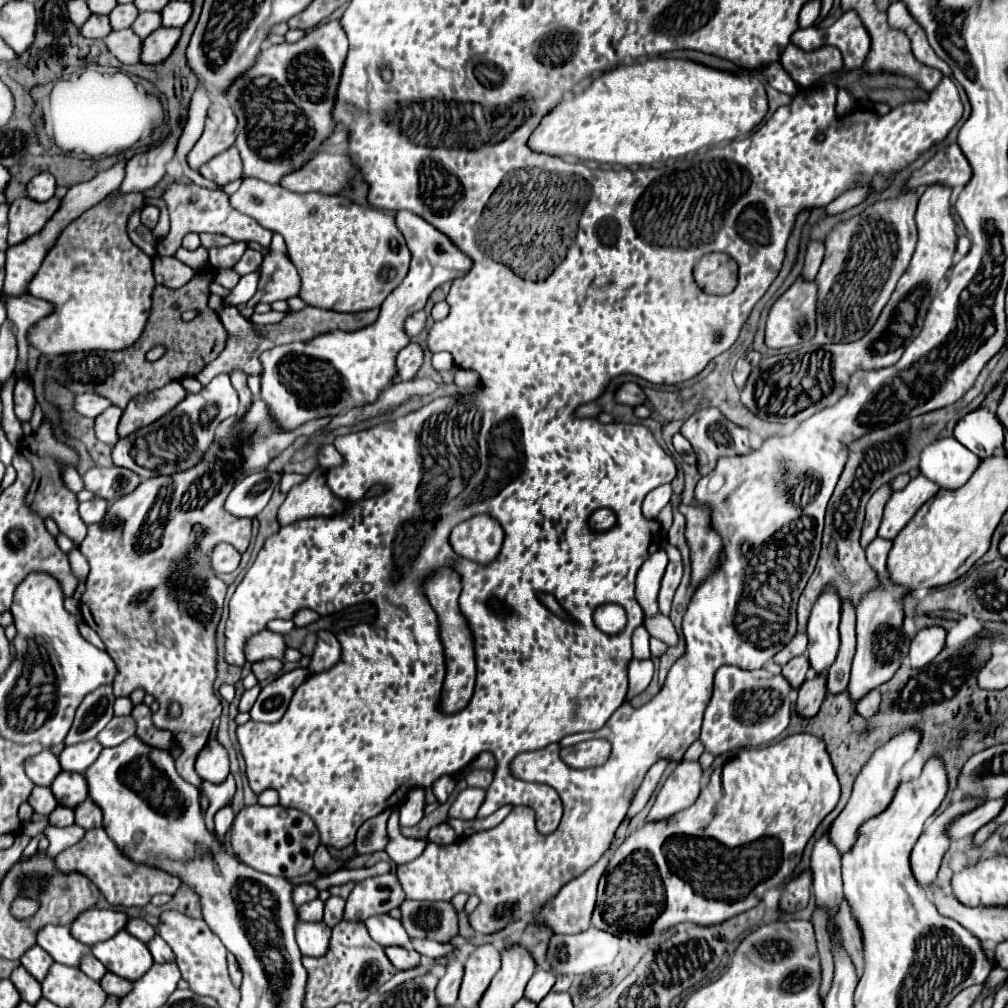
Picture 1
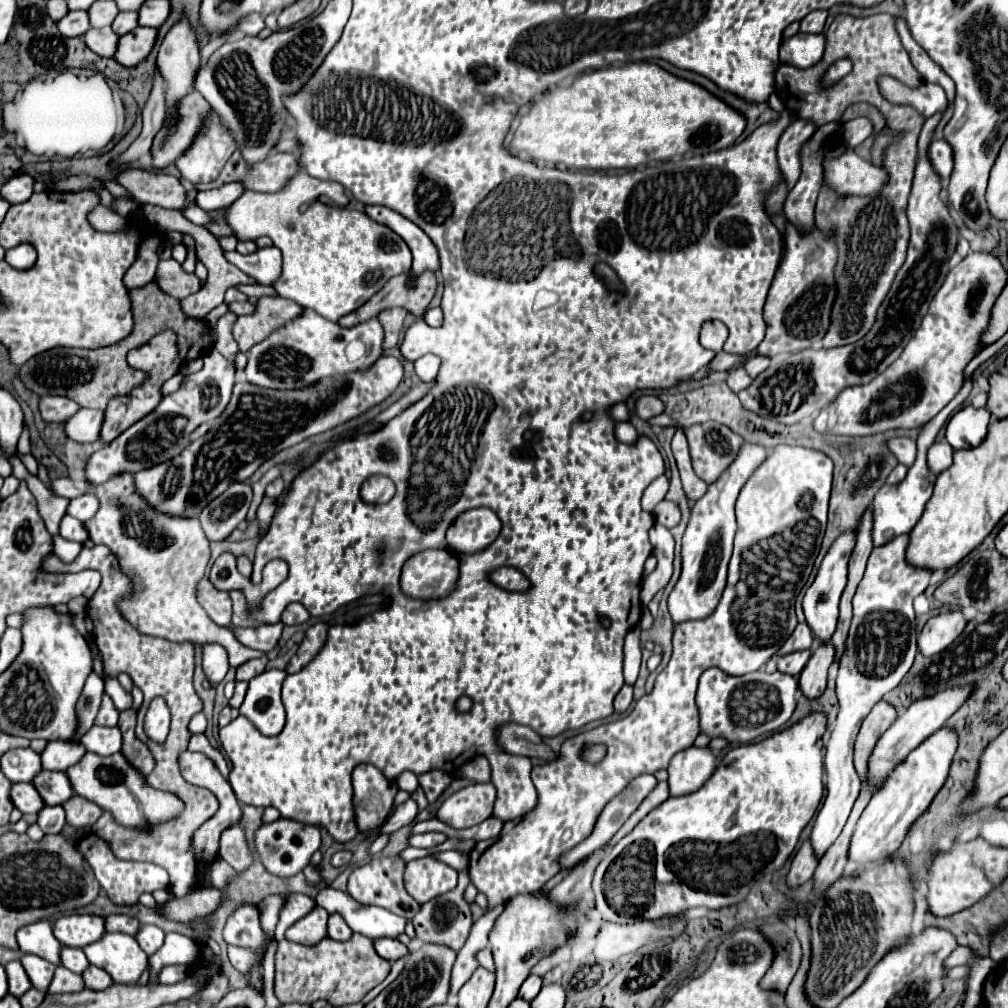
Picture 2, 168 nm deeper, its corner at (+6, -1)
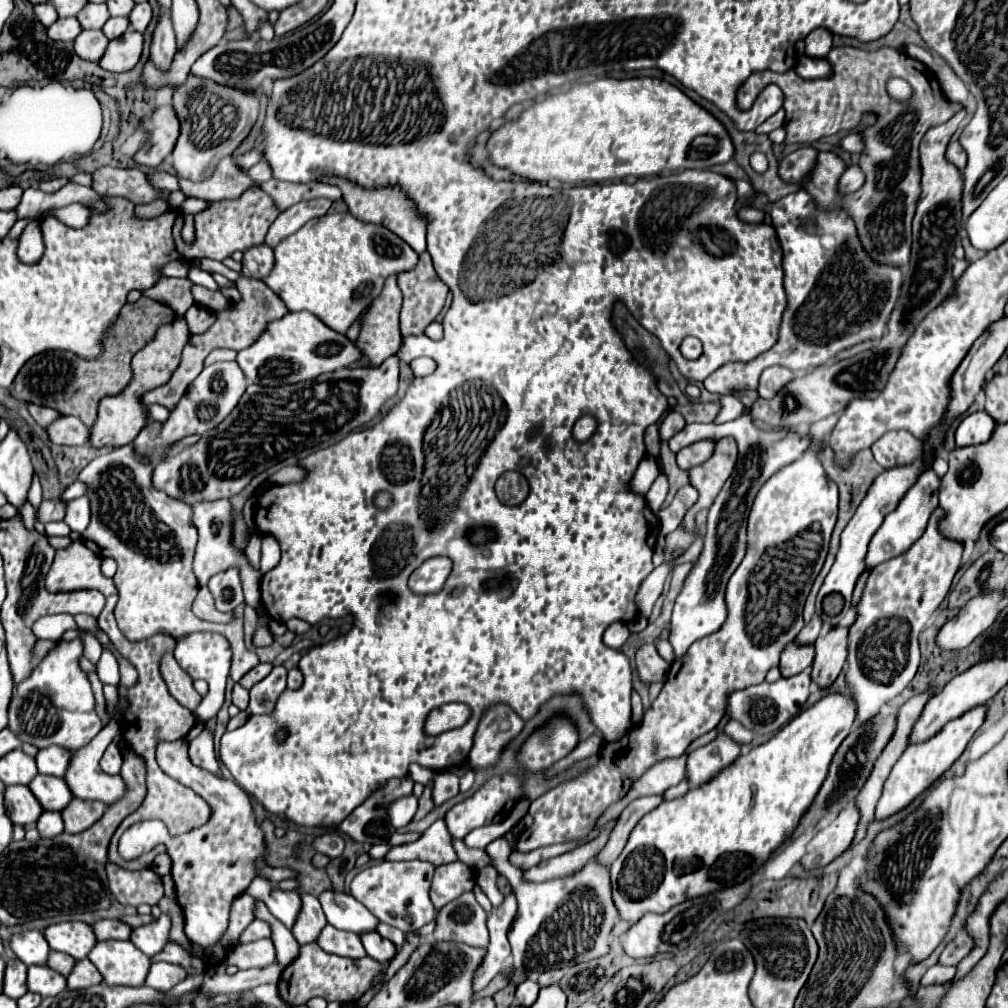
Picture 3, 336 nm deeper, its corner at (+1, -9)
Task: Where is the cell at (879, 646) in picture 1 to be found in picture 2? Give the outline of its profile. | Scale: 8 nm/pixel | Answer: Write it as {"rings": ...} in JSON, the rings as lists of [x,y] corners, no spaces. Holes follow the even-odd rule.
{"rings":[[[909,534],[893,538],[889,544],[873,548],[865,576],[853,598],[853,622],[849,636],[845,640],[845,652],[839,660],[837,674],[837,698],[839,714],[837,724],[831,732],[831,738],[825,746],[825,774],[827,774],[827,796],[823,806],[817,812],[811,844],[815,854],[821,858],[823,852],[837,840],[837,834],[843,830],[853,802],[859,796],[861,780],[853,768],[853,744],[859,732],[863,718],[871,708],[907,674],[913,666],[917,654],[917,636],[915,636],[915,596],[923,594],[929,586],[933,570],[911,566],[905,558]]]}

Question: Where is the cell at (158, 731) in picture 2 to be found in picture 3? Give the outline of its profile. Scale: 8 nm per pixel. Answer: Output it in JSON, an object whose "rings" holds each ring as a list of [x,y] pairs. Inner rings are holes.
{"rings":[[[160,740],[156,746],[156,758],[160,768],[184,786],[190,786],[212,806],[212,818],[208,824],[168,838],[168,854],[172,858],[172,878],[176,884],[176,898],[184,910],[184,934],[192,944],[210,948],[218,944],[228,926],[228,912],[232,900],[240,896],[248,882],[256,876],[256,862],[264,860],[264,834],[256,826],[252,804],[248,794],[232,780],[224,780],[208,770],[194,766],[188,758],[188,742]],[[198,836],[198,840],[194,840]]]}

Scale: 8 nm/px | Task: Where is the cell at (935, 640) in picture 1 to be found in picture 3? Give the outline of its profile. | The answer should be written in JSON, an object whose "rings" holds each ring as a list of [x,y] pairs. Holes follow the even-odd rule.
{"rings":[[[980,594],[980,598],[972,598],[952,620],[948,620],[938,636],[936,646],[944,652],[966,648],[978,634],[982,634],[998,614],[1000,594]]]}

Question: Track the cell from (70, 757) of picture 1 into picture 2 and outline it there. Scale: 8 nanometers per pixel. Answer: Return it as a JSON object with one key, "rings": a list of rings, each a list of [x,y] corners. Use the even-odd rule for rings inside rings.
{"rings":[[[57,740],[57,742],[49,742],[39,756],[41,756],[43,770],[65,772],[69,766],[77,764],[83,758],[85,752],[87,750],[83,748],[81,742],[75,742],[75,740],[67,740],[67,742]]]}

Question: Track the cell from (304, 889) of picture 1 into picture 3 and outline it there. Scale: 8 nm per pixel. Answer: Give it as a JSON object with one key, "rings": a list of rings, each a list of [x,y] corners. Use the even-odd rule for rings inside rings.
{"rings":[[[262,938],[248,946],[238,946],[236,950],[230,950],[224,962],[234,964],[240,970],[264,968],[276,962],[276,948],[272,944],[272,938]]]}

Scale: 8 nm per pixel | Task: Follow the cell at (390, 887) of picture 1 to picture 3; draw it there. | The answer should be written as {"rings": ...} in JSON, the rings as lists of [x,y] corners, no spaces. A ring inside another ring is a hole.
{"rings":[[[384,860],[358,872],[350,884],[350,890],[358,902],[362,902],[372,914],[376,914],[376,918],[380,918],[380,922],[400,928],[402,932],[412,932],[432,922],[436,916],[436,910],[428,898],[434,868],[436,868],[434,864],[422,860],[408,860],[408,862]]]}

